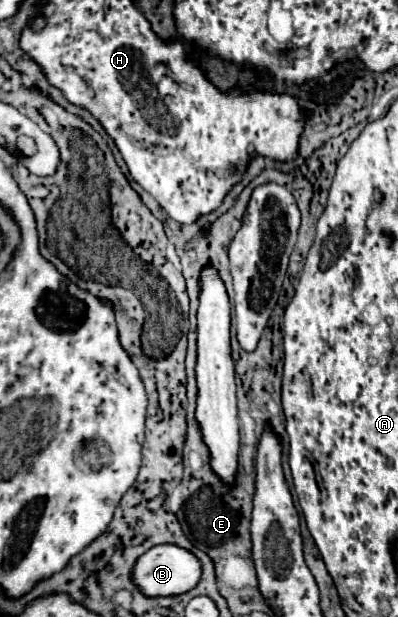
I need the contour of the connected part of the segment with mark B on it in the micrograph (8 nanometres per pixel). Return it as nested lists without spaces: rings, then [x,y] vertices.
[[[156,545],[138,557],[132,571],[132,583],[146,597],[168,597],[186,593],[192,587],[196,587],[196,583],[200,581],[200,573],[202,573],[200,561],[190,551],[176,545]]]

